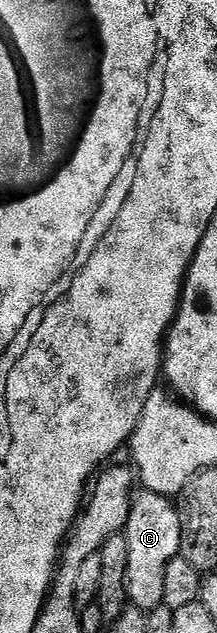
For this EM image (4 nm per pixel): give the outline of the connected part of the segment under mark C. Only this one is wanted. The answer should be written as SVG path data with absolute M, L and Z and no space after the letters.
M138 491L133 496L123 534L127 538L125 594L132 607L140 608L147 614L164 605L163 574L167 574L169 563L181 554L181 527L176 507L157 493Z

